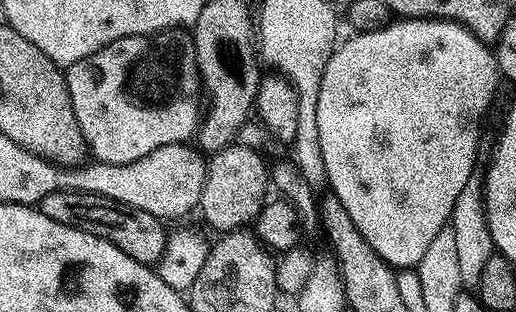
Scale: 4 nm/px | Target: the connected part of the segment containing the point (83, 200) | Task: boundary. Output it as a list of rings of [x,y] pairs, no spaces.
[[[82,192],[47,194],[47,198],[41,200],[39,207],[43,214],[47,214],[47,218],[63,222],[63,226],[78,228],[87,234],[95,234],[99,238],[109,240],[119,246],[123,254],[135,258],[135,262],[140,264],[156,265],[165,252],[166,225],[159,218],[155,218],[155,214],[147,214],[147,210],[135,210],[135,206],[123,206],[111,198]]]

